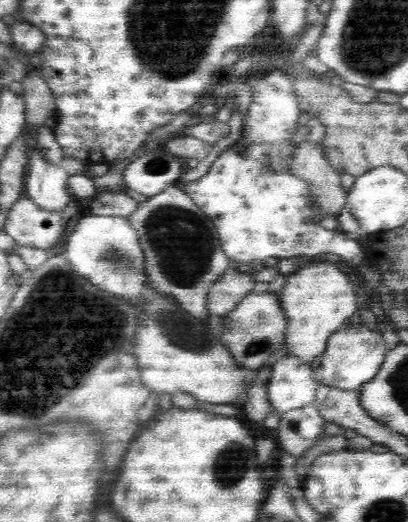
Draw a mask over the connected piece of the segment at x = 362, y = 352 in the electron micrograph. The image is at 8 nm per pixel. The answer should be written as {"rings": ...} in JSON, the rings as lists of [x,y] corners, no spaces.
{"rings":[[[368,327],[338,328],[327,342],[326,349],[321,354],[320,379],[322,385],[341,388],[341,390],[360,389],[360,386],[373,380],[379,367],[389,350],[385,348],[385,341],[381,332]]]}

